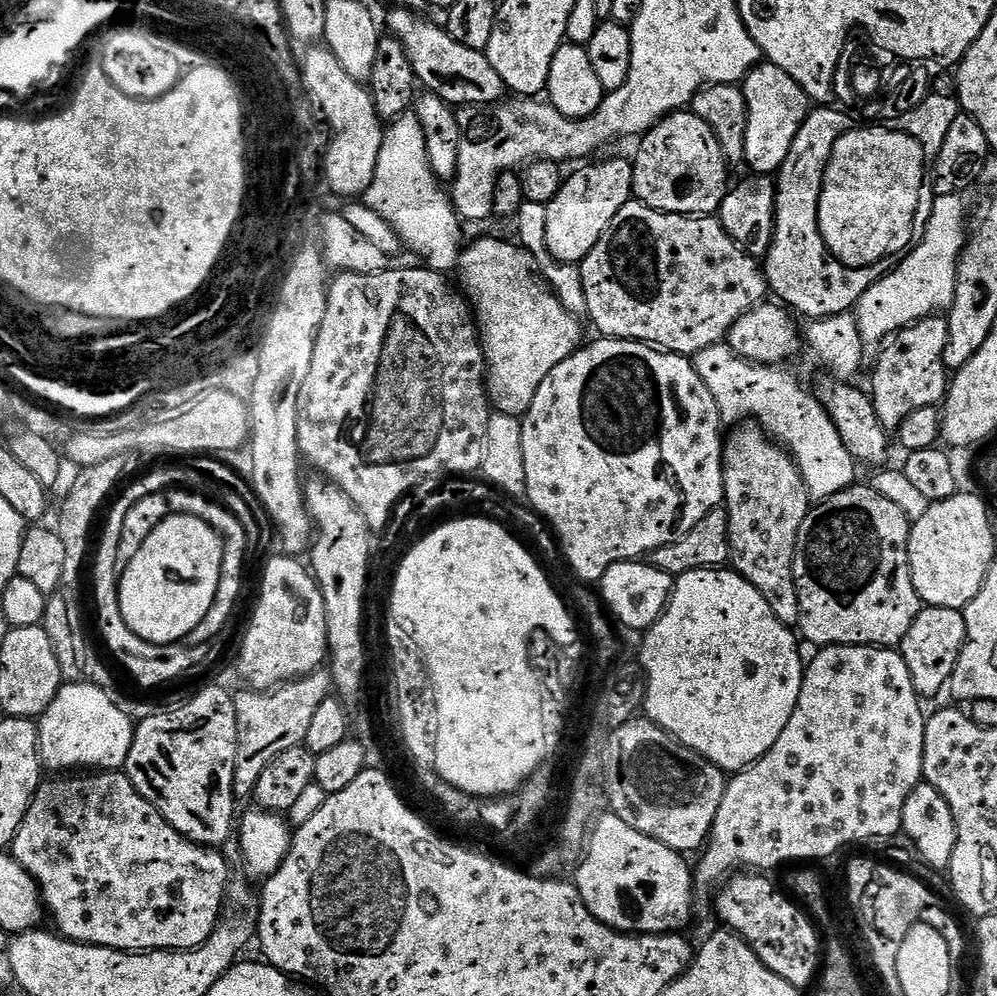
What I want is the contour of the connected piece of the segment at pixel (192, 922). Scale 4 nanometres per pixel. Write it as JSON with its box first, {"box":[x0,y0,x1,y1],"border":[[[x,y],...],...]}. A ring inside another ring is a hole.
{"box":[10,770,230,952],"border":[[[96,770],[91,774],[72,774],[67,778],[48,778],[34,794],[32,805],[26,818],[14,838],[10,852],[25,870],[36,879],[40,888],[40,898],[44,901],[47,915],[52,916],[55,931],[65,940],[74,940],[77,944],[93,944],[103,948],[113,948],[119,952],[162,952],[165,950],[187,950],[205,944],[216,927],[224,906],[224,895],[228,890],[230,867],[224,861],[223,851],[206,848],[188,840],[178,830],[174,830],[162,818],[162,814],[142,794],[138,794],[130,778],[120,770]]]}

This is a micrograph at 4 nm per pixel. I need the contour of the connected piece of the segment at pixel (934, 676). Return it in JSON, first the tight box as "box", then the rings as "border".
{"box":[898,607,966,698],"border":[[[921,607],[914,626],[910,626],[910,634],[906,634],[906,638],[898,646],[898,651],[906,662],[906,670],[910,670],[914,690],[921,698],[936,696],[947,689],[965,642],[966,622],[961,609]]]}

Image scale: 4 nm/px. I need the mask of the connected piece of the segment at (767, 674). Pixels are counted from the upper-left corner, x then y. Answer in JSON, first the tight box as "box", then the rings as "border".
{"box":[639,568,806,774],"border":[[[724,568],[690,570],[686,574],[675,577],[672,597],[668,599],[664,613],[658,618],[656,625],[647,629],[643,636],[644,641],[640,644],[641,665],[639,664],[646,681],[642,712],[663,732],[669,732],[674,739],[709,760],[714,766],[718,766],[725,774],[735,774],[744,768],[749,768],[755,760],[760,760],[766,755],[770,746],[774,746],[774,742],[778,742],[778,734],[786,730],[786,722],[790,722],[790,714],[794,714],[794,706],[798,706],[798,694],[802,690],[806,660],[805,657],[800,657],[800,648],[796,645],[797,633],[777,618],[774,610],[770,610],[770,602],[762,598],[760,591],[749,580],[742,578],[735,570]]]}

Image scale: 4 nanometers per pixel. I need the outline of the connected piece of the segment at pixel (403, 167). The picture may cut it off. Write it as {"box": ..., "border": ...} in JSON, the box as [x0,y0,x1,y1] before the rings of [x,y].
{"box":[362,110,462,274],"border":[[[409,110],[385,127],[374,180],[365,190],[362,203],[390,222],[408,252],[417,252],[432,271],[448,274],[460,262],[462,221],[456,215],[449,193],[440,188],[443,188],[441,181],[430,170],[426,158],[426,134],[422,122],[415,111]]]}

